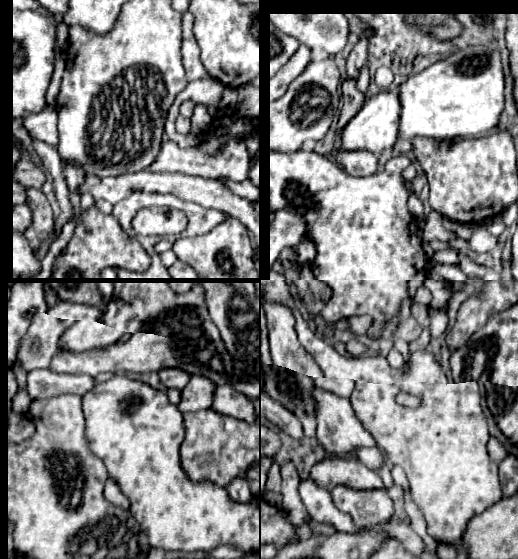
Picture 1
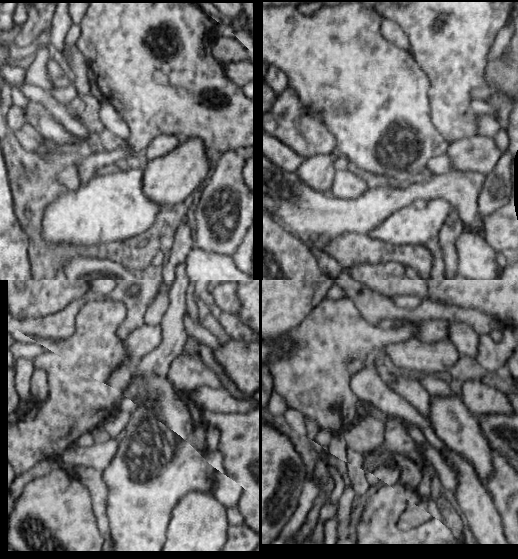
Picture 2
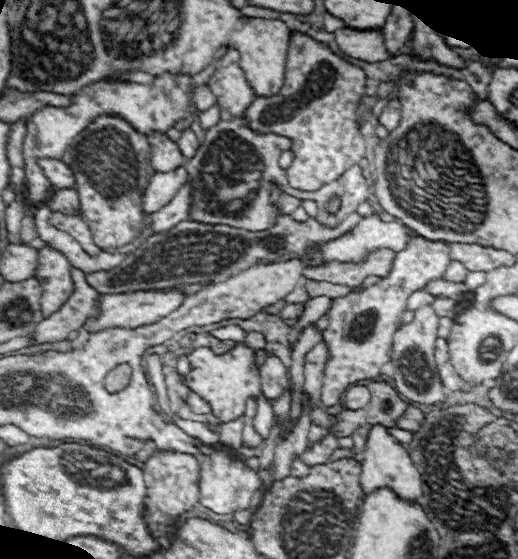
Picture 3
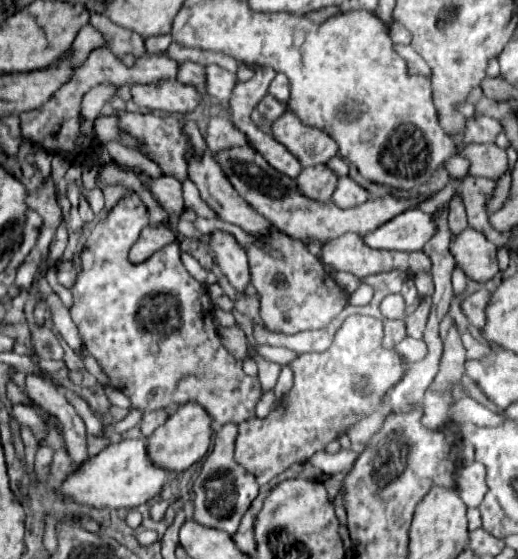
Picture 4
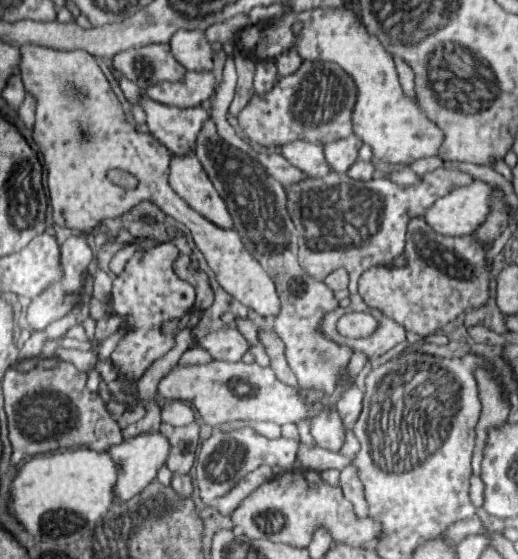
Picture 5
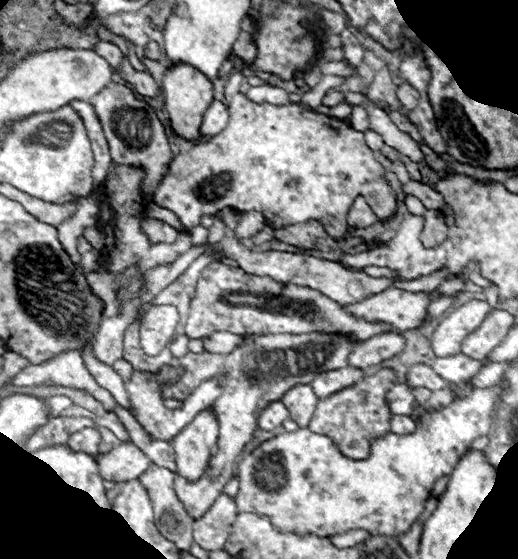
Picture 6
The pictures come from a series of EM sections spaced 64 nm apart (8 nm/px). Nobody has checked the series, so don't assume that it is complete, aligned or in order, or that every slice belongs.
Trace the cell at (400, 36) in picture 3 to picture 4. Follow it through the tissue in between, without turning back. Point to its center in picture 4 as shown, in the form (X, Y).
(474, 308)

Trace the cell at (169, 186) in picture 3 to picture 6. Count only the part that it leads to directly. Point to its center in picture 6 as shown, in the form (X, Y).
(330, 382)

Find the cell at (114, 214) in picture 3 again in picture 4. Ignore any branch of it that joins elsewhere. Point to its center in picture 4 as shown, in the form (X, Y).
(311, 147)

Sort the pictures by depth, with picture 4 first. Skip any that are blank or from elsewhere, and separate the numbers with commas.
4, 2, 6, 1, 5, 3

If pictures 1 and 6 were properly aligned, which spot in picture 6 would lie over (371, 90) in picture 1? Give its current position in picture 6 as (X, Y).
(158, 71)

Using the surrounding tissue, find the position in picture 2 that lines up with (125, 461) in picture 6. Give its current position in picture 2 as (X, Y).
(479, 265)

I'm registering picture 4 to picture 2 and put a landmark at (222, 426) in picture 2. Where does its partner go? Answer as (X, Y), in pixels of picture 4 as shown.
(482, 440)

